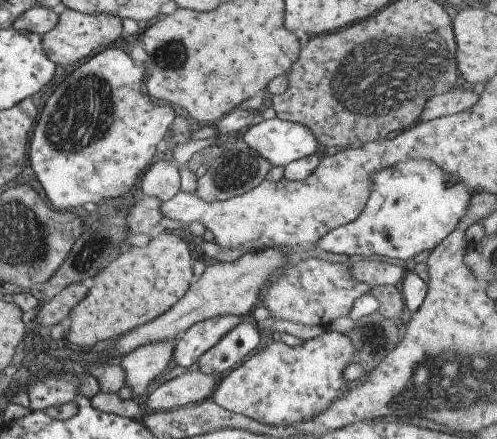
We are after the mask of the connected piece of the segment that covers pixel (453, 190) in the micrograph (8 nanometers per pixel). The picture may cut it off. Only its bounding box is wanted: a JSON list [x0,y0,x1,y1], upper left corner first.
[318,162,470,261]

